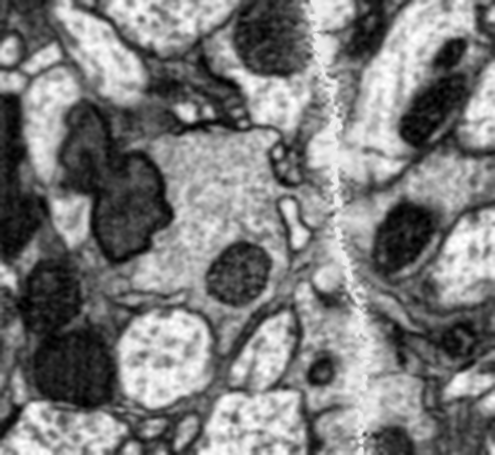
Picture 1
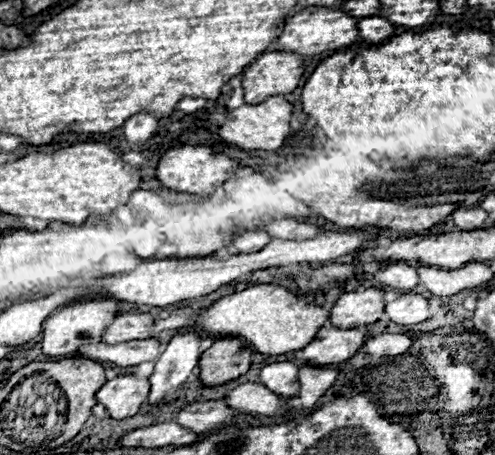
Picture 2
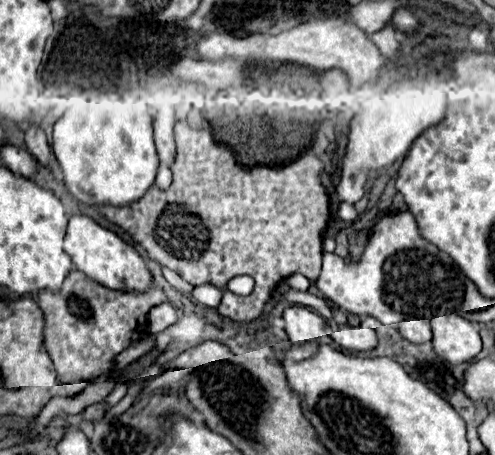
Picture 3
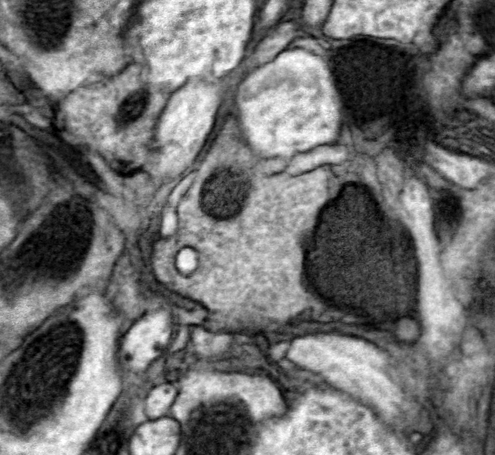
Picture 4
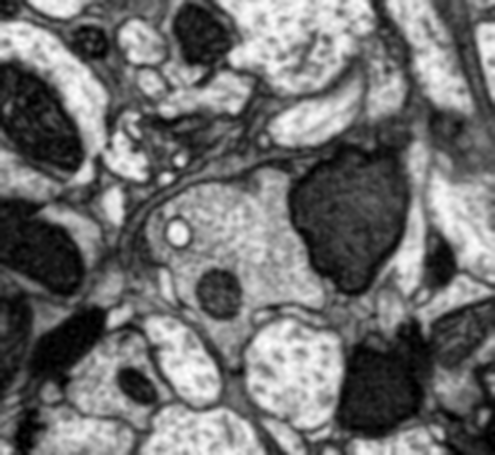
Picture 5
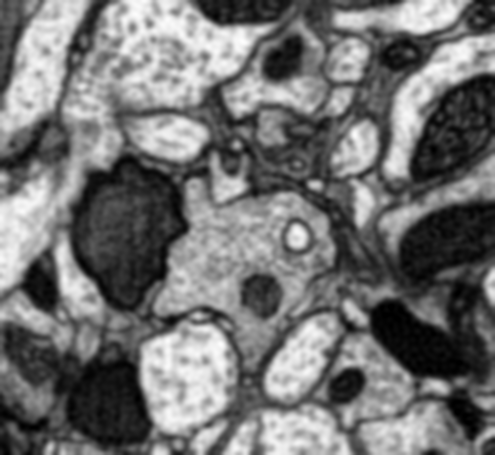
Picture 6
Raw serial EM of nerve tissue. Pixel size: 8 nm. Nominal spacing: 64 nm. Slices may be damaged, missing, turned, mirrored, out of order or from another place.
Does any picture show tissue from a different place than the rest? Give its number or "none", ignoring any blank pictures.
2

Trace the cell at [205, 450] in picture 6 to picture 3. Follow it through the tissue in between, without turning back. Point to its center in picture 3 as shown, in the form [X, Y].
[36, 142]

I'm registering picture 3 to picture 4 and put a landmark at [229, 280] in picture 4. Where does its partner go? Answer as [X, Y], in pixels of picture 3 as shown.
[270, 246]

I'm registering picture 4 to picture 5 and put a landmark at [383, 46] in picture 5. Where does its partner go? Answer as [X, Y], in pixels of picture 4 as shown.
[414, 422]

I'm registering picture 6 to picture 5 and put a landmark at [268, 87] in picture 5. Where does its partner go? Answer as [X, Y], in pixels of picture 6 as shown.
[202, 95]

